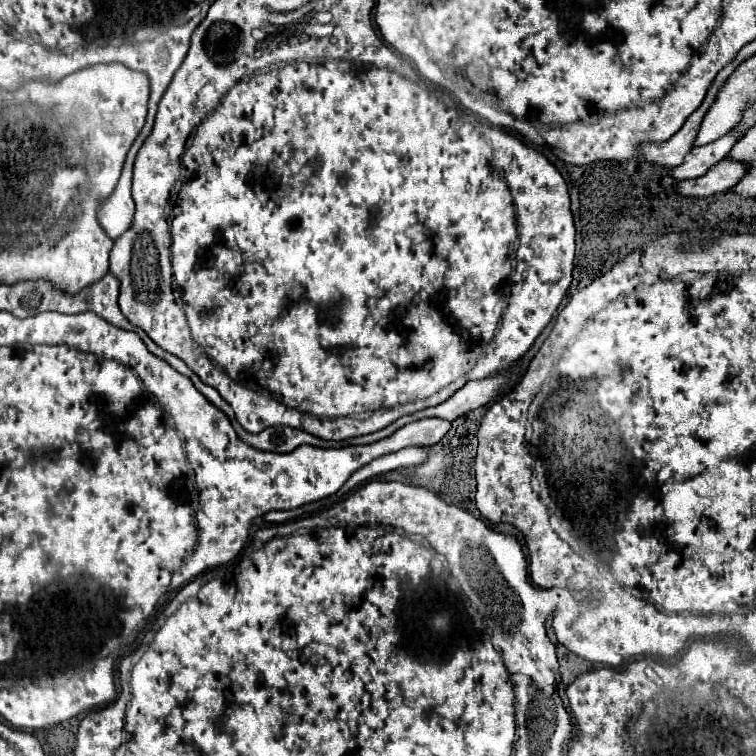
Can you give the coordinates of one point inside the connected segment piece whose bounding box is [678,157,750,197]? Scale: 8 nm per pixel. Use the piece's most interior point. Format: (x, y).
(727, 173)

